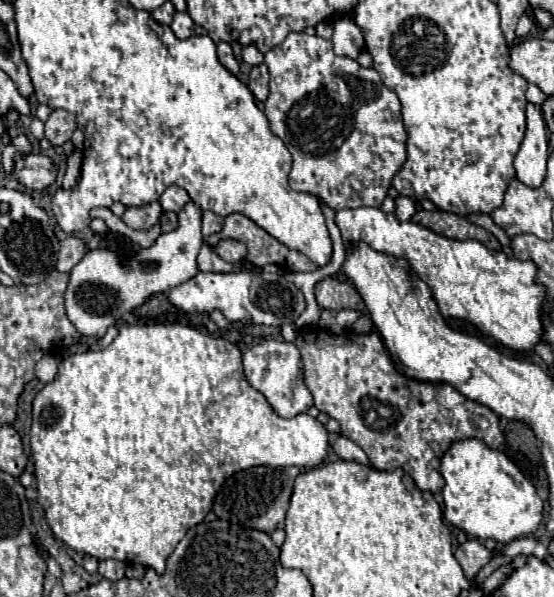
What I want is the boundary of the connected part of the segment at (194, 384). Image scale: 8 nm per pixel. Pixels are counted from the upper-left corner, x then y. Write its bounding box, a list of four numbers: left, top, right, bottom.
[31,323,327,575]

